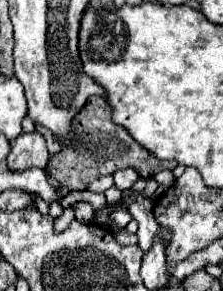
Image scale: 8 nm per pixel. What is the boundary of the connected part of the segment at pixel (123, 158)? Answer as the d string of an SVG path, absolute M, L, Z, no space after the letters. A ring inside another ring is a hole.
M91 97L91 101L87 101L85 111L77 117L75 127L77 131L73 133L73 147L61 147L61 153L53 157L47 165L51 175L71 191L85 191L91 181L103 175L113 175L115 171L125 167L137 169L139 175L145 179L151 179L161 169L177 167L175 161L161 161L151 155L129 135L129 131L125 131L125 127L113 123L111 107L103 97Z

